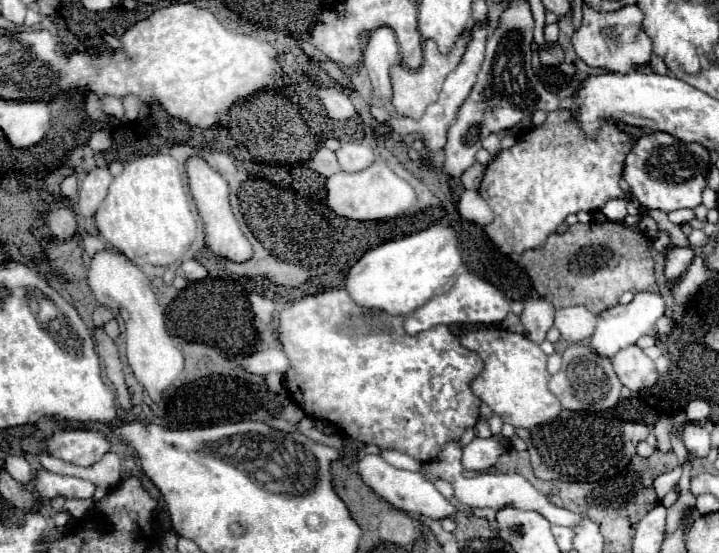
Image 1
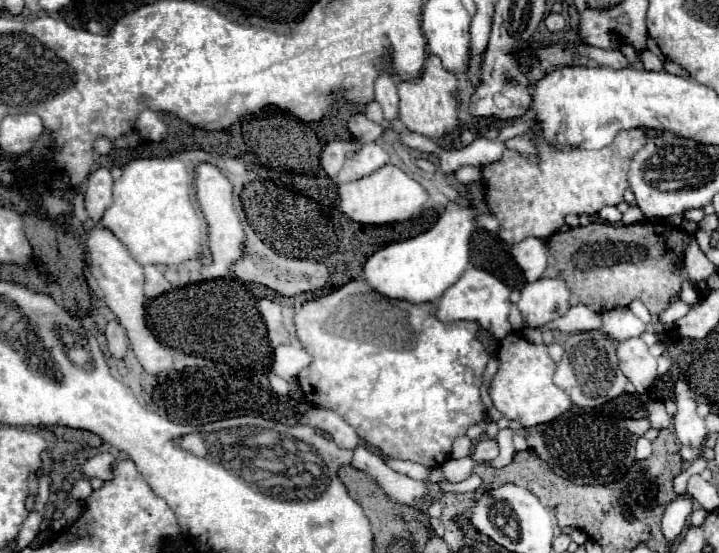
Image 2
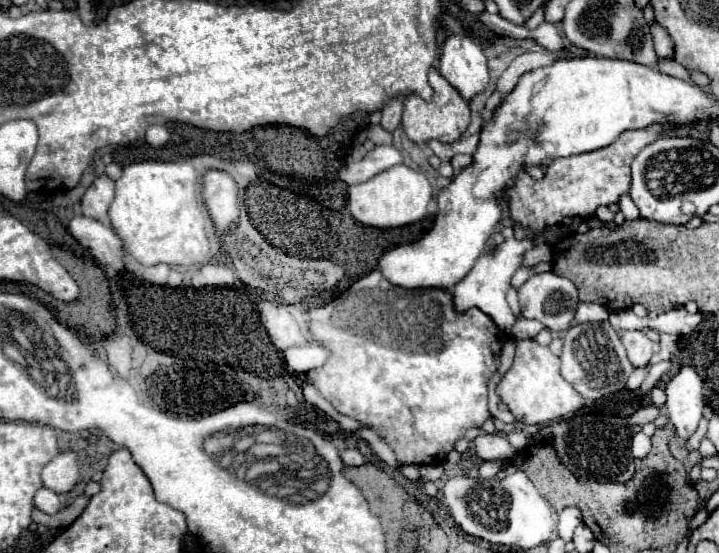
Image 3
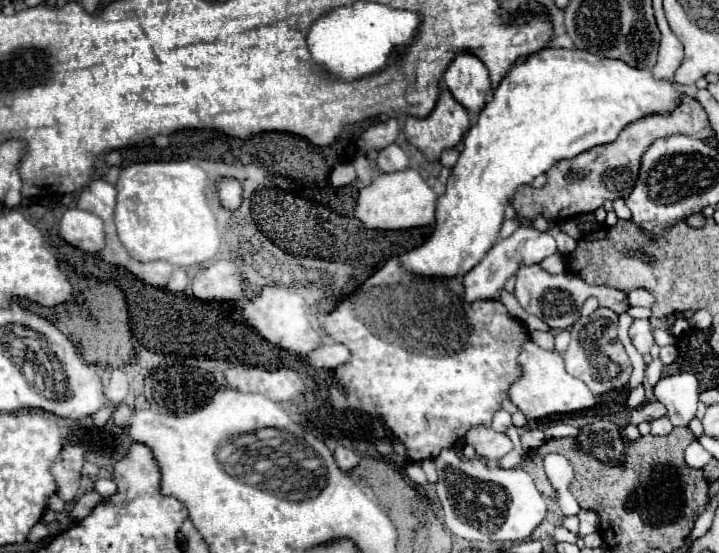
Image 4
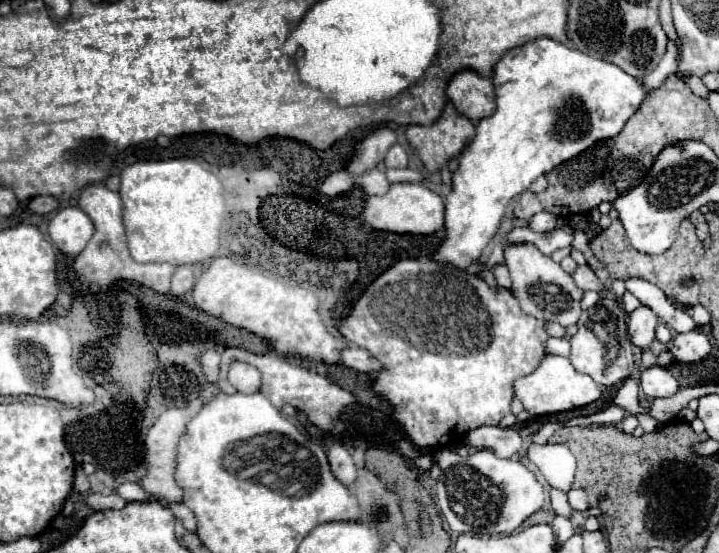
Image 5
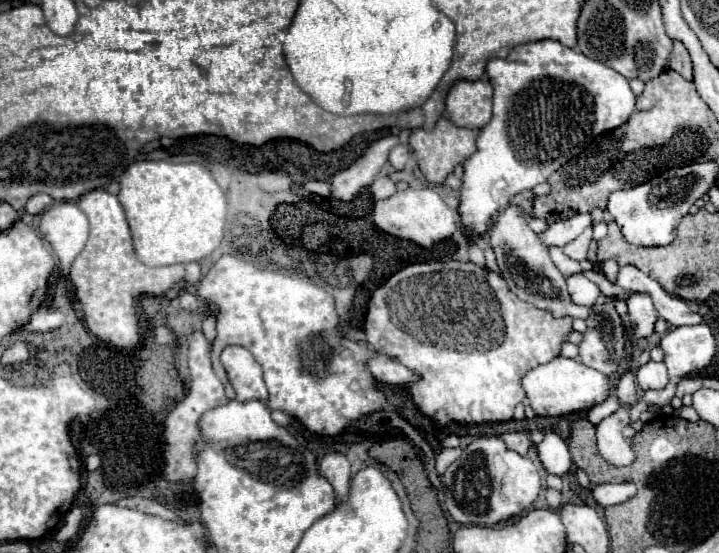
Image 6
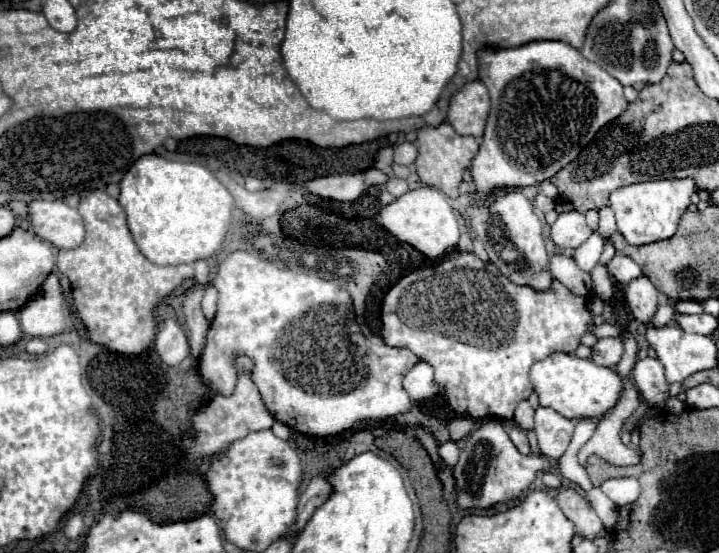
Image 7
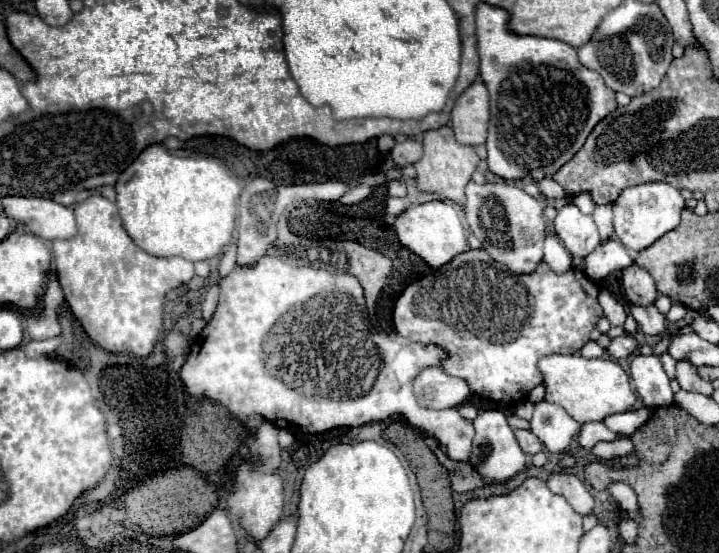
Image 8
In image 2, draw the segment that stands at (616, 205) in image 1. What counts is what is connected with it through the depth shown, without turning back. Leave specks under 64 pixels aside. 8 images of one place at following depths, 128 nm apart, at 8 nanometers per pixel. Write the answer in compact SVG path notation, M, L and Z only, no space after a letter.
M604 206L598 214L600 214L602 220L606 220L606 222L610 222L610 224L618 224L620 218L622 218L622 214L618 212L616 206Z

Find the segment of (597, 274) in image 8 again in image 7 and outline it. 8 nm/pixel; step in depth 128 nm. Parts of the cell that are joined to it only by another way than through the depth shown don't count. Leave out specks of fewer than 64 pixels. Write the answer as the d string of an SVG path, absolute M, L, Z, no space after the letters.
M614 254L614 258L606 264L606 268L608 268L608 274L614 276L622 284L628 284L628 280L634 280L636 276L644 274L642 268L624 254Z

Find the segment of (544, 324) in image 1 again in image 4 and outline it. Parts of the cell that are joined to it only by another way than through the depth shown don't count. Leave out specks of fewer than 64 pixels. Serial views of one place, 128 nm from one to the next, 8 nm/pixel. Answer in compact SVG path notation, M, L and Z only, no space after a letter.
M530 264L530 266L520 266L516 272L516 288L514 288L514 296L520 302L520 306L542 318L544 322L548 322L554 330L566 330L572 328L572 324L578 320L580 316L580 308L582 304L594 296L598 298L600 306L606 306L610 310L614 310L616 314L624 314L628 310L628 296L624 290L618 288L606 288L606 286L590 286L584 280L580 280L576 274L572 272L562 272L562 274L548 274L540 264Z

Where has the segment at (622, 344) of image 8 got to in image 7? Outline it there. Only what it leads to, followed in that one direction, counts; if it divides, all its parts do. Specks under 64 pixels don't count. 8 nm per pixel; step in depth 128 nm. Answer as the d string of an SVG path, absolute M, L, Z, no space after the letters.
M602 338L596 342L596 346L592 350L594 350L592 360L596 364L608 366L608 368L614 368L620 362L620 356L624 352L620 338Z

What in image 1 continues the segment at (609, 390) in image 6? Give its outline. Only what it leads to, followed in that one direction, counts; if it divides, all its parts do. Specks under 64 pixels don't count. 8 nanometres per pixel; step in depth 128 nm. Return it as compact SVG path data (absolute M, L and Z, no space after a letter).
M484 326L464 334L462 344L484 360L484 372L472 382L472 392L492 408L496 416L514 428L534 428L556 418L562 410L560 400L550 392L546 354L524 334L514 334L498 326Z

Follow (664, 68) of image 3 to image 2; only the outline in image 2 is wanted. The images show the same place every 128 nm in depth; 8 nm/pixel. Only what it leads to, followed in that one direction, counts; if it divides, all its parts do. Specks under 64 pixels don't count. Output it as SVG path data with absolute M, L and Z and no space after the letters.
M650 50L644 52L642 62L644 62L644 68L646 68L646 70L664 70L664 62L662 62L656 54L652 54Z

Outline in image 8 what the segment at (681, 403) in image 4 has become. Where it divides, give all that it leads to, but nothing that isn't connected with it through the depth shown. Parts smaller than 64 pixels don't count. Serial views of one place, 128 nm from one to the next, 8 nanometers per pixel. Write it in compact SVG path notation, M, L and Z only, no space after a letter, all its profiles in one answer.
M634 356L630 364L630 376L636 384L636 392L644 406L660 408L674 404L674 392L670 388L670 378L666 376L658 356Z

